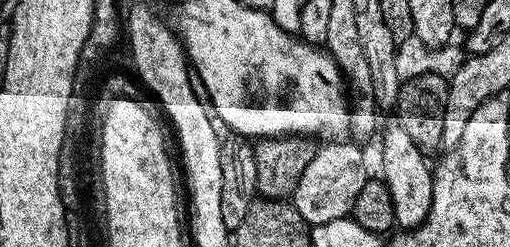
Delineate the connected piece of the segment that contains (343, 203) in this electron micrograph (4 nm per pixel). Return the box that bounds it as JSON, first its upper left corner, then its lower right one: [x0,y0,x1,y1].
[291,139,369,227]

